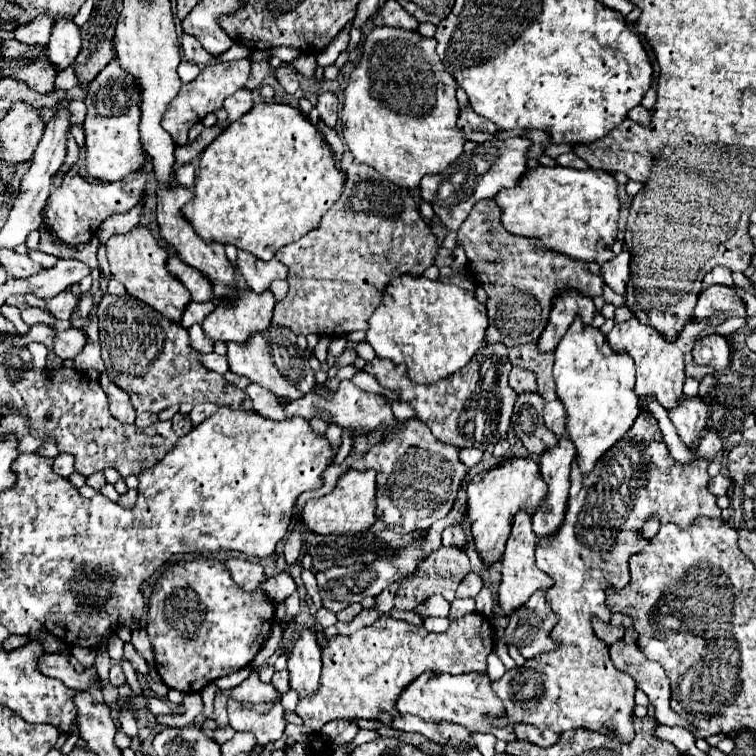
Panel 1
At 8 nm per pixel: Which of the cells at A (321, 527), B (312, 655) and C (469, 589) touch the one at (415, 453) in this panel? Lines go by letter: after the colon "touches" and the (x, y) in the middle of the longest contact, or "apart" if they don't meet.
A: touches (376, 490)
B: apart
C: apart

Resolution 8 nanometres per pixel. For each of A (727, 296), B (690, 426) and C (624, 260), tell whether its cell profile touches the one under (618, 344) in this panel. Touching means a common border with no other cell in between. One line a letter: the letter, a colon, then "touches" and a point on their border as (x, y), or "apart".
A: touches (713, 315)
B: touches (685, 394)
C: apart

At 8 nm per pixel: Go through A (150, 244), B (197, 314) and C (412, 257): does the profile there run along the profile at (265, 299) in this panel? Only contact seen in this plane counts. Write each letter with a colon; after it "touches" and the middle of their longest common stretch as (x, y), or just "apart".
A: apart
B: touches (209, 312)
C: touches (272, 311)

